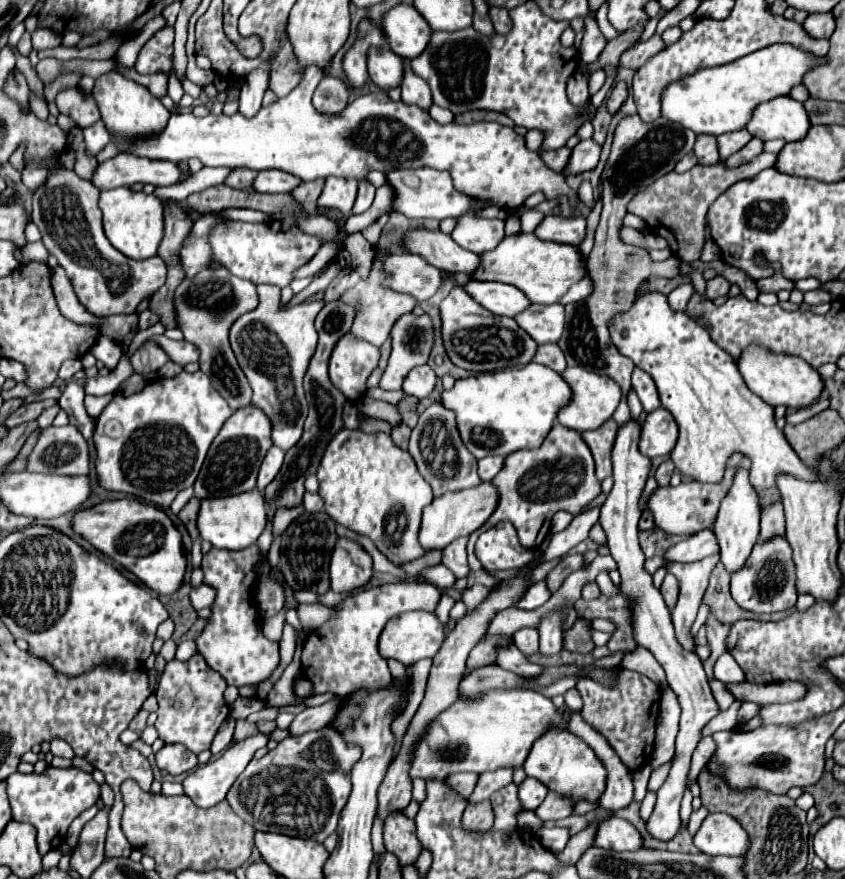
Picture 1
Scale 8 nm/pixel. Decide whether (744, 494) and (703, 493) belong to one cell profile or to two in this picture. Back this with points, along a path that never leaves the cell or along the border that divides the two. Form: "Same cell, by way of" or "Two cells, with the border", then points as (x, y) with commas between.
Two cells, with the border (712, 529), (716, 515), (719, 513), (721, 502), (725, 498), (728, 489), (732, 486), (736, 472), (743, 469)

